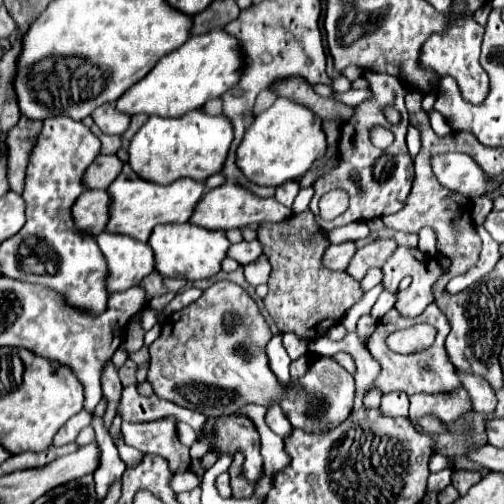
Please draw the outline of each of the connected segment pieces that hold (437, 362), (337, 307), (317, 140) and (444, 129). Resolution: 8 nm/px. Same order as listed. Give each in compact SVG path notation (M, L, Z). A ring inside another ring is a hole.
M427 307L419 317L411 319L411 317L403 317L399 313L387 313L379 323L377 323L377 331L375 335L371 337L367 349L371 351L371 355L381 363L381 375L377 377L375 381L375 387L383 389L383 393L391 393L391 391L405 391L407 395L413 395L413 393L437 393L437 391L451 391L451 389L457 389L461 387L461 381L455 373L455 367L449 363L449 357L447 357L447 351L445 351L445 337L449 333L449 321L447 317L439 311L439 309L433 309L433 307ZM417 323L429 323L437 329L437 339L433 343L433 347L425 349L423 353L419 355L401 355L401 353L393 353L391 349L387 349L385 345L385 337L391 335L393 331L397 329L403 329L403 327L411 327L411 325L417 325Z
M295 215L283 223L261 223L257 239L271 263L269 293L263 303L279 331L293 331L303 341L315 341L337 325L347 309L363 297L361 283L347 271L323 267L323 251L329 247L329 241L327 231L317 225L313 215Z
M279 97L267 111L259 113L253 125L247 127L245 137L237 149L237 165L243 169L249 181L257 185L283 185L285 181L299 179L313 163L327 153L327 141L321 127L321 119L295 99ZM309 123L309 125L297 125Z
M435 109L428 114L430 125L439 137L446 136L452 132L445 118Z

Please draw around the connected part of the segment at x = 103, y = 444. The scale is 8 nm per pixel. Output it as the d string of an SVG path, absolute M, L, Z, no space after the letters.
M93 417L93 429L95 431L95 439L103 451L101 455L101 465L99 469L93 473L94 481L97 483L97 499L101 499L103 495L107 495L111 483L115 479L119 479L125 471L125 463L121 461L117 447L113 445L111 437L103 425L103 417Z

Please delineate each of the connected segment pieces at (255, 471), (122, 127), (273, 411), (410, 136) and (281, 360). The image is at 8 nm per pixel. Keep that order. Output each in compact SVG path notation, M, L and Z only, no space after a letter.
M221 415L215 429L213 451L221 453L245 453L243 475L249 481L257 481L263 473L263 457L259 453L259 433L251 419L237 415Z
M107 103L107 105L99 107L99 109L95 109L93 119L95 119L95 125L105 135L123 135L127 131L127 127L129 127L129 121L131 121L131 117L117 111L113 103Z
M271 403L271 407L267 407L267 415L265 415L265 423L269 425L269 429L273 433L277 433L279 437L287 437L291 433L291 423L289 419L283 415L279 403Z
M407 127L407 147L409 147L409 153L411 157L415 157L421 149L421 141L419 141L419 131L415 127Z
M281 335L271 337L271 341L267 343L267 357L269 357L269 363L271 363L271 371L275 371L275 377L279 379L279 385L287 387L289 385L291 359L287 357L287 351L285 351L281 339L283 339Z

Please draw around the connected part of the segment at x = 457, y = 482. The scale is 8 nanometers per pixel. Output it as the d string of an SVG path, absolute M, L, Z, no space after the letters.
M453 469L453 481L451 481L451 485L453 485L461 495L465 495L465 493L469 491L469 487L475 485L479 479L481 479L481 473L479 473L479 471Z

